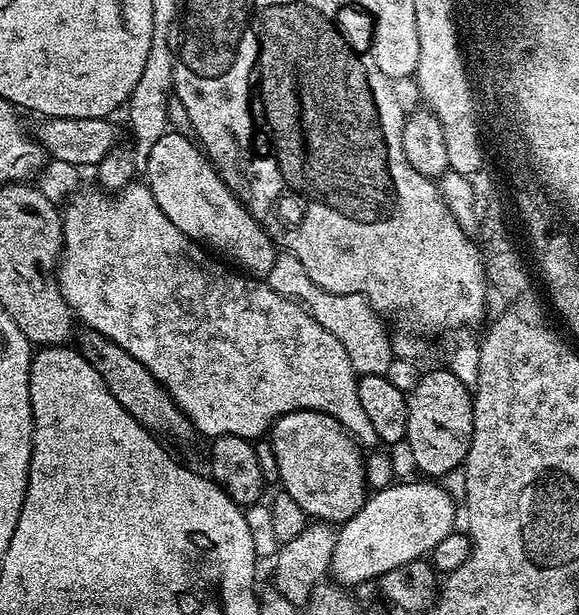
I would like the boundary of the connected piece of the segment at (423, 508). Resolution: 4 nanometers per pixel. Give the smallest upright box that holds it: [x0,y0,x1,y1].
[329,480,458,588]

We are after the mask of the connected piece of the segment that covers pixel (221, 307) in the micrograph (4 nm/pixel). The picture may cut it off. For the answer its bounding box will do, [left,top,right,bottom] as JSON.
[58,183,377,445]

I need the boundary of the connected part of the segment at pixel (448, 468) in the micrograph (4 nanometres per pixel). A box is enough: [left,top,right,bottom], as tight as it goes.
[406,366,474,478]

